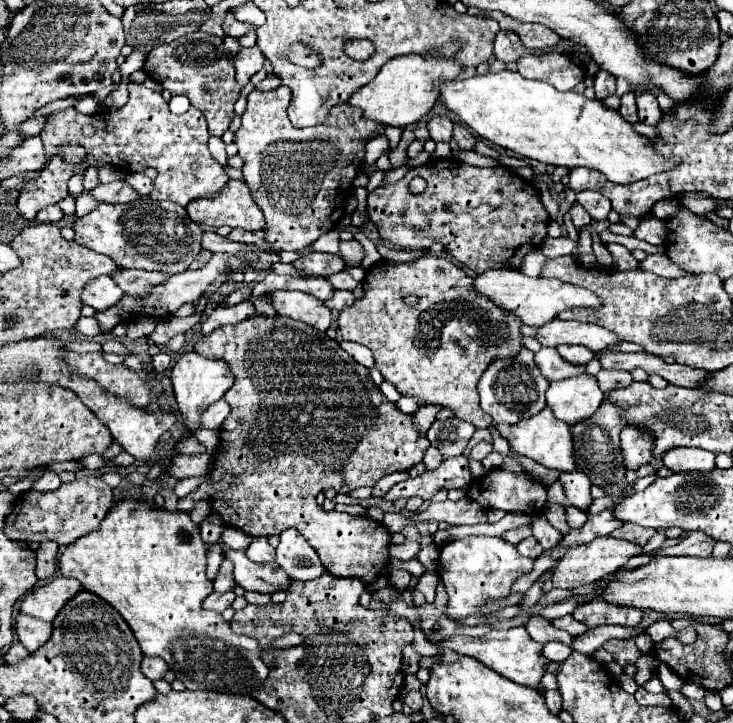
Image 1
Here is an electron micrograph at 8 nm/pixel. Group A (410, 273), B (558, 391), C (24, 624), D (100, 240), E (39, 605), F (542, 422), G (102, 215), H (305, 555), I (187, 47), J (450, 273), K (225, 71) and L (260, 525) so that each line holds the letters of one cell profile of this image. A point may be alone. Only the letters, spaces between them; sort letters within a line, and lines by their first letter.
A J
B
C
D G
E
F
H
I K
L

